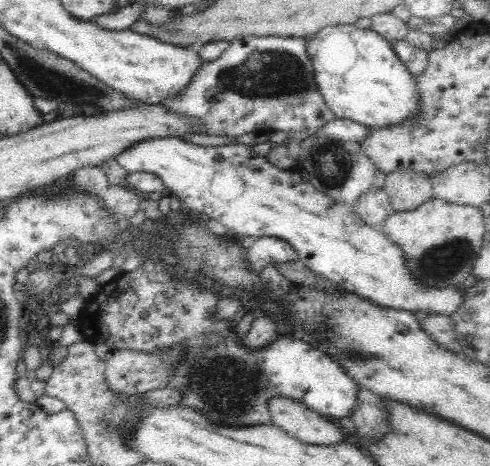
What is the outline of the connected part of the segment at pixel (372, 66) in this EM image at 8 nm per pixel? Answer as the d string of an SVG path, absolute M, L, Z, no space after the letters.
M353 24L325 26L306 43L315 85L335 118L381 129L415 115L417 92L413 74L375 30L360 29Z

